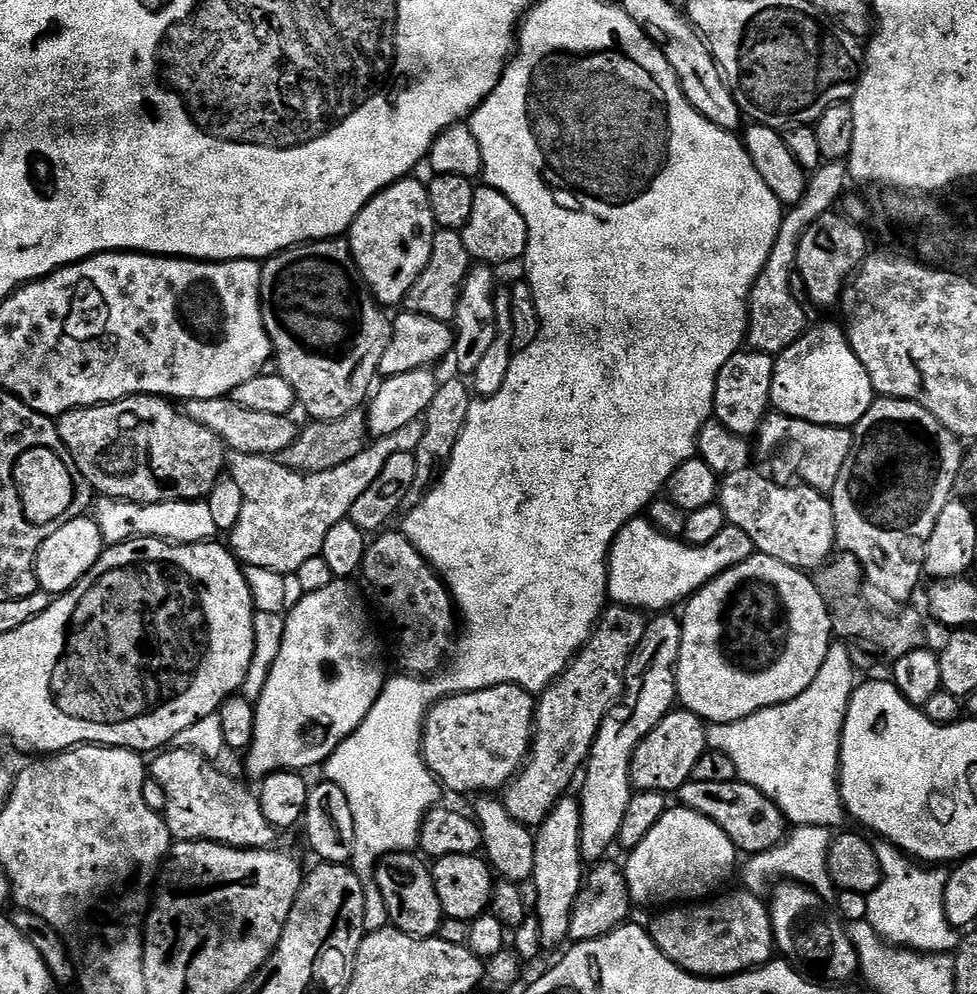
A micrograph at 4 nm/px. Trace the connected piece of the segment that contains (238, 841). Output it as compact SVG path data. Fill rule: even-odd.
M169 747L151 757L150 776L166 794L162 815L173 841L211 840L213 844L226 844L230 848L273 847L278 829L266 822L259 795L216 767L220 766L194 750Z

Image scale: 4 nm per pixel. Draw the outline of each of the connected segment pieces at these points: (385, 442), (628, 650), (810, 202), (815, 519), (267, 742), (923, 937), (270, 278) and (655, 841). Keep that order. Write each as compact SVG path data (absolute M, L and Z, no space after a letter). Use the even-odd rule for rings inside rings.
M423 419L409 422L394 434L375 437L358 458L321 472L295 472L271 456L232 452L226 468L230 479L242 490L242 512L230 533L230 548L236 559L249 568L294 574L302 562L320 555L327 532L348 519L350 506L370 490L370 482L386 466L386 458L390 454L415 453L423 433Z
M605 607L599 624L592 632L592 637L568 663L564 673L557 680L553 680L545 692L539 693L536 700L536 723L528 758L524 761L524 767L508 781L502 792L506 812L523 828L539 829L540 824L546 822L546 818L550 818L550 810L554 810L559 800L569 795L568 787L572 783L573 785L577 783L588 755L592 752L592 743L596 740L600 723L606 718L613 704L619 700L620 695L624 693L624 675L633 654L642 642L642 634L646 634L648 622L649 617L638 608Z
M829 160L821 163L808 178L808 190L802 202L791 205L784 213L784 221L778 230L778 238L774 238L774 250L770 250L770 258L766 266L762 266L762 274L754 282L752 292L748 295L748 334L746 344L753 352L765 352L773 358L780 355L799 338L809 327L810 321L804 313L805 305L794 294L790 294L790 274L796 270L798 246L802 246L802 238L806 230L818 218L829 215L832 208L841 203L842 197L849 191L850 177L847 163L843 160Z
M742 466L721 479L718 502L729 525L744 530L761 556L778 558L778 562L801 570L821 567L837 547L831 499L813 488L789 486L768 476L755 472L752 466Z
M336 578L323 590L303 593L299 598L301 600L297 604L295 601L287 613L282 650L278 650L266 686L255 701L254 738L246 749L248 772L255 778L269 776L272 772L300 772L315 764L316 767L323 765L333 750L358 730L384 689L386 671L380 661L380 644L376 641L372 620L352 582Z
M879 838L872 840L874 850L878 854L878 862L882 866L884 879L880 885L867 893L868 897L868 918L867 924L874 926L874 930L882 940L889 944L895 944L901 950L911 950L921 954L952 954L960 944L961 933L946 918L946 882L948 872L940 866L925 866L917 862L905 852L894 847L889 840Z
M347 239L310 240L306 244L296 244L269 256L263 261L260 273L262 322L272 343L275 371L290 382L299 407L304 407L312 420L333 420L357 411L369 399L377 383L382 354L392 337L392 320L372 297Z
M683 806L669 807L667 812L658 818L658 826L642 838L637 848L627 853L628 864L623 865L624 877L628 879L628 889L632 895L633 905L664 904L660 906L680 906L685 902L700 902L713 894L719 893L720 888L732 876L732 871L737 871L738 849L730 842L730 838L710 818L698 814L694 810Z

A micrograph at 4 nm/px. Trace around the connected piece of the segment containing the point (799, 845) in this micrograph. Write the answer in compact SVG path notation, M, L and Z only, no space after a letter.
M799 826L793 827L791 831L784 837L784 841L778 846L774 846L765 852L758 852L747 857L748 860L743 861L742 872L744 868L744 884L743 887L749 892L757 894L763 893L763 888L767 889L773 882L788 881L802 884L806 888L812 889L814 892L827 894L828 891L833 891L834 885L828 879L828 847L831 846L834 836L831 831L822 826L806 826L801 828Z

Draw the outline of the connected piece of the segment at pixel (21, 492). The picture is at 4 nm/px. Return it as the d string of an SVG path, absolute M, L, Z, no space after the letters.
M36 444L36 450L14 458L8 468L8 476L2 478L2 484L10 484L12 496L22 510L22 516L34 528L48 528L50 524L60 527L60 516L64 516L76 502L78 494L78 478L82 478L82 470L70 458L70 450L60 450L44 444Z

